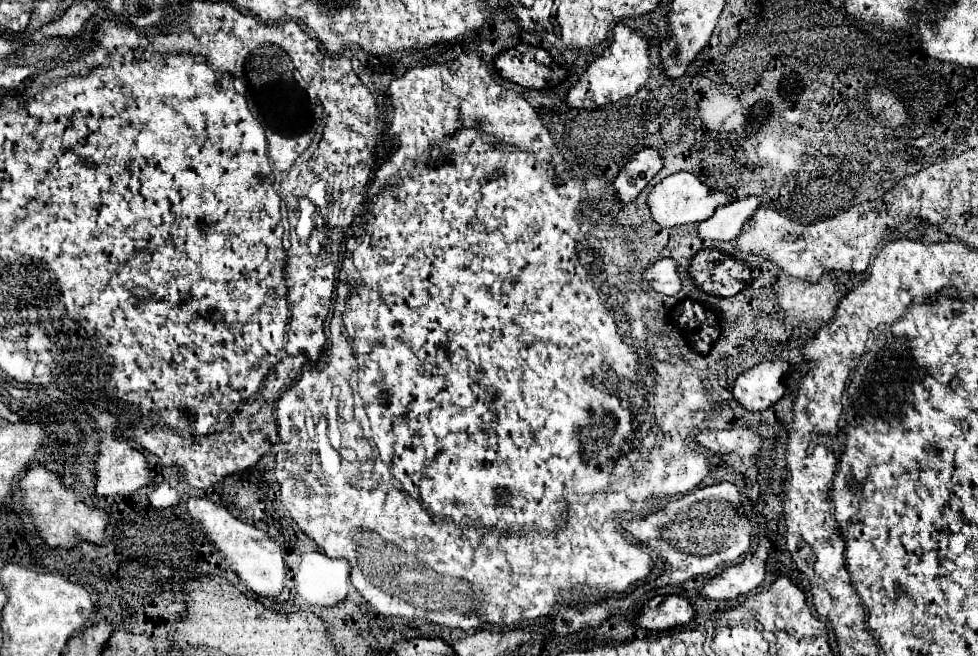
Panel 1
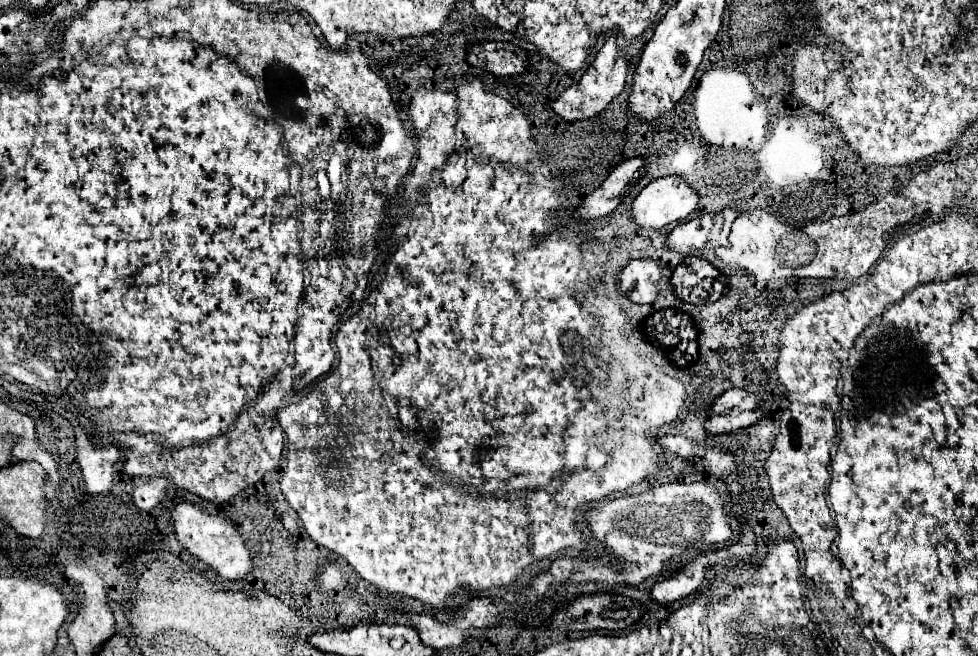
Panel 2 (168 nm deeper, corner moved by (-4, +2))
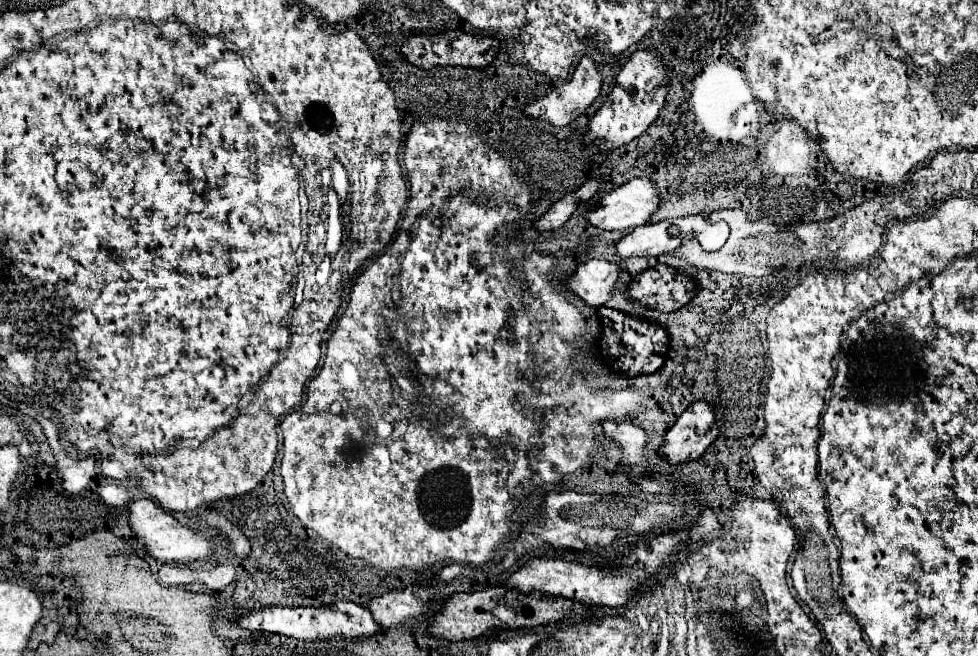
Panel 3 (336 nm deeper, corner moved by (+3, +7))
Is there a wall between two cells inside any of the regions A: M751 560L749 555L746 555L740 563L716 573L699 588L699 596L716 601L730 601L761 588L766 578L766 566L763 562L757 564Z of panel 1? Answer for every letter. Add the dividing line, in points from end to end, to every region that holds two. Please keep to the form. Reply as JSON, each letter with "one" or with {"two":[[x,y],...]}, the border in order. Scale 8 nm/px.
{"A":"one"}

